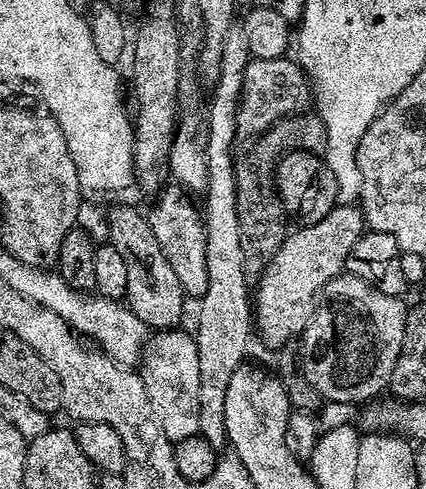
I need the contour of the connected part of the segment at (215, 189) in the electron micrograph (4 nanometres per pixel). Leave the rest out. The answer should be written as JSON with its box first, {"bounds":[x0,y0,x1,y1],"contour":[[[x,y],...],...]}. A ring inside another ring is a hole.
{"bounds":[198,25,255,453],"contour":[[[234,25],[224,37],[218,78],[213,80],[214,92],[210,95],[210,112],[204,115],[208,183],[204,192],[204,222],[206,224],[206,280],[208,289],[201,295],[198,307],[198,352],[200,353],[200,429],[198,434],[219,453],[228,447],[224,425],[224,396],[232,373],[247,358],[250,335],[255,334],[252,310],[252,287],[248,282],[244,249],[240,245],[240,221],[236,217],[236,151],[234,139],[238,133],[238,102],[244,85],[244,69],[251,61],[248,41],[241,26]]]}

